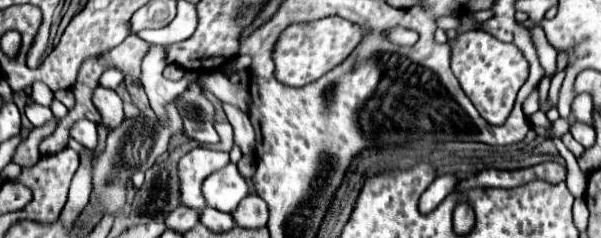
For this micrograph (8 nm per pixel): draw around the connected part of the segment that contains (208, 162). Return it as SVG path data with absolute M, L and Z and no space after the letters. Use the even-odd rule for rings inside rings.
M192 149L178 161L178 179L180 179L180 205L190 209L204 209L204 197L200 195L202 181L216 169L230 163L228 153L210 151L210 149Z

